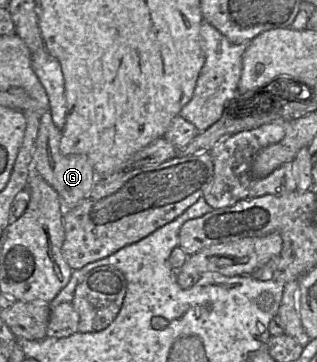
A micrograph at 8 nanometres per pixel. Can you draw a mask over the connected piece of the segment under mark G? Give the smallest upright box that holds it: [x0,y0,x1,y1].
[32,111,97,211]

